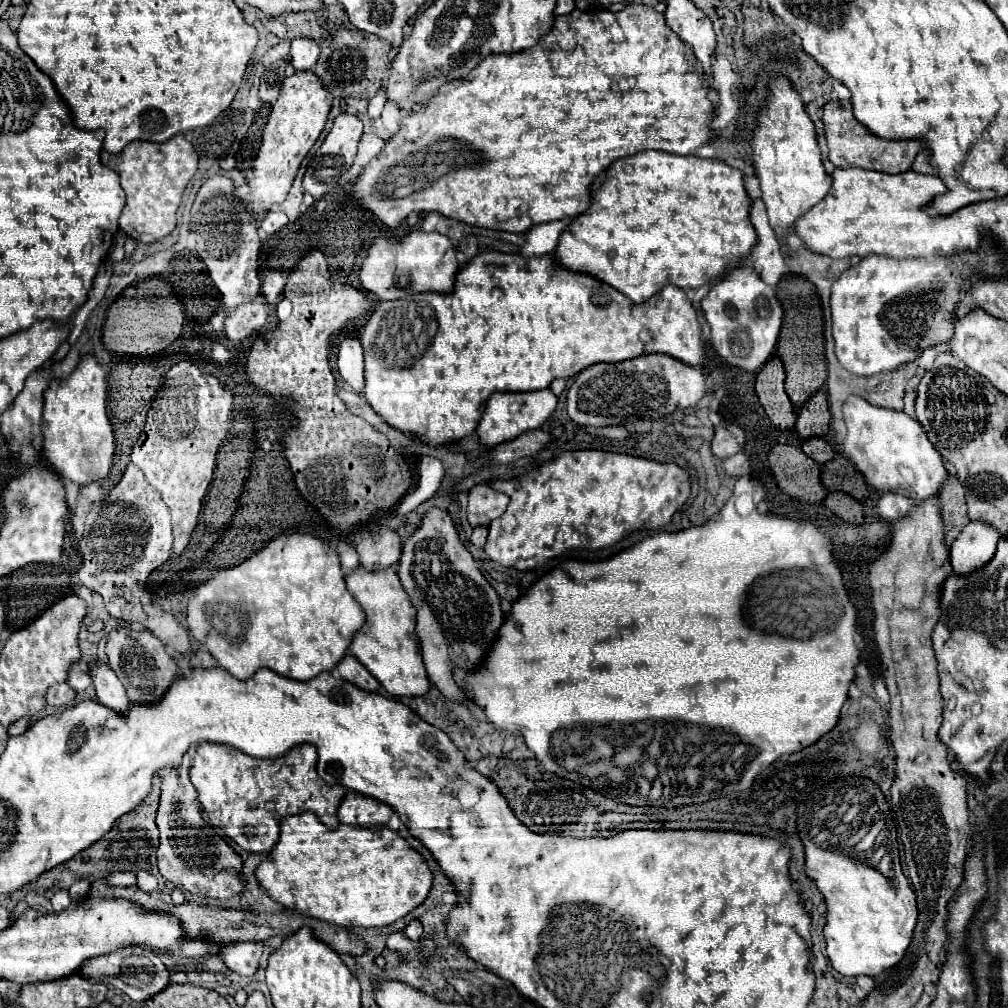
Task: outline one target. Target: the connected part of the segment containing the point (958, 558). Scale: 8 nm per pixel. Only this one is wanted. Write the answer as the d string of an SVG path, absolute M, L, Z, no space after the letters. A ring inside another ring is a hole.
M968 523L950 547L950 561L956 573L964 575L992 559L1000 533L986 523Z

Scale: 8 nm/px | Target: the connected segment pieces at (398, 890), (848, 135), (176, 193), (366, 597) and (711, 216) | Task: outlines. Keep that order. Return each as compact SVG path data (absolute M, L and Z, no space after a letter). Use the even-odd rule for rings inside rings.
M348 791L338 807L338 819L352 825L328 829L312 811L282 819L276 847L256 869L256 877L270 897L288 909L306 911L310 917L344 927L390 925L428 897L434 875L426 859L408 845L400 831L384 825L390 819L390 807L386 803ZM310 853L314 853L314 859L310 859ZM386 893L392 893L392 899L386 899Z
M830 101L824 105L822 113L824 121L824 133L828 141L828 159L836 167L862 167L862 169L874 169L882 173L904 173L914 163L914 157L922 151L924 141L922 139L882 139L868 131L852 113L852 103L842 101Z
M176 135L176 137L172 137L172 139L164 141L164 143L132 141L118 155L102 151L102 163L108 165L110 169L114 169L120 175L122 187L126 191L126 207L124 207L124 211L120 215L120 229L130 233L130 227L132 227L136 233L146 233L152 239L162 239L162 237L170 235L172 229L176 227L176 209L180 205L184 187L194 177L196 167L198 167L198 153L196 153L194 145L190 141L186 141L184 135Z
M358 565L354 571L346 573L346 587L352 597L360 603L366 613L364 625L354 633L354 639L348 651L368 667L368 671L380 681L380 685L396 697L412 697L424 695L430 689L430 679L424 671L424 663L420 659L420 647L414 633L416 611L394 571L394 567L368 571Z
M642 151L642 153L636 153L632 157L624 157L616 163L612 163L612 167L608 167L608 171L604 175L596 177L596 183L592 185L592 207L588 207L588 211L584 211L580 217L576 217L572 221L572 225L562 233L560 243L558 243L558 251L554 255L568 269L584 271L584 273L590 273L590 275L602 279L604 283L612 285L614 289L624 293L634 303L644 303L646 299L656 295L666 285L676 285L680 289L698 289L702 285L718 283L726 275L726 271L732 271L732 269L740 267L750 257L752 249L758 243L756 229L750 221L752 203L754 201L752 201L752 197L748 195L748 191L744 187L742 171L726 165L720 159L702 159L702 157L696 157L696 155L684 155L682 157L682 155L674 155L674 153L662 153L662 151Z

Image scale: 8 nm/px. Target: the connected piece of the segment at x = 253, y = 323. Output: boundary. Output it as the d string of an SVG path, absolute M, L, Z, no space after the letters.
M256 297L250 303L242 303L226 315L226 337L240 341L250 337L254 331L262 329L268 319L268 305L262 297Z

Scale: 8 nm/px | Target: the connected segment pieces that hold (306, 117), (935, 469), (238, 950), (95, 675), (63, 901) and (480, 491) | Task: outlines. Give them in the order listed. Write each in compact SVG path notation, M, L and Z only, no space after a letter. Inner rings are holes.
M296 71L292 77L284 79L280 97L272 107L262 135L262 147L252 167L254 173L250 177L250 193L244 197L244 201L248 203L248 211L252 211L256 219L256 213L266 213L268 209L286 199L302 159L316 143L328 121L332 101L334 95L324 87L324 83L316 77L314 71Z
M858 395L846 399L842 405L842 417L846 423L846 437L840 443L842 453L856 465L872 487L882 493L892 491L908 495L910 499L916 499L916 503L940 491L946 479L946 467L918 421L906 413L870 405Z
M244 943L244 947L226 947L222 959L232 971L250 977L258 967L260 955L262 947L258 943Z
M98 659L88 661L88 671L90 671L90 679L94 683L98 701L104 703L106 707L112 707L114 711L126 713L128 711L128 697L126 697L124 685L116 677L116 673L106 663L102 663Z
M60 889L60 891L56 891L56 893L52 895L52 899L50 899L50 901L52 901L54 911L64 911L64 909L72 903L68 889Z
M474 485L468 491L468 521L476 525L488 525L500 517L508 505L508 497L490 489L488 485Z

